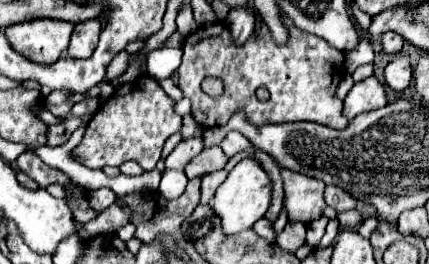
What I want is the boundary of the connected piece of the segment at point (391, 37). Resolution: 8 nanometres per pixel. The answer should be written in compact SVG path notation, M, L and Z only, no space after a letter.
M394 32L382 34L382 50L386 54L398 54L402 50L402 46L404 46L404 40L400 40L398 34L394 34Z

